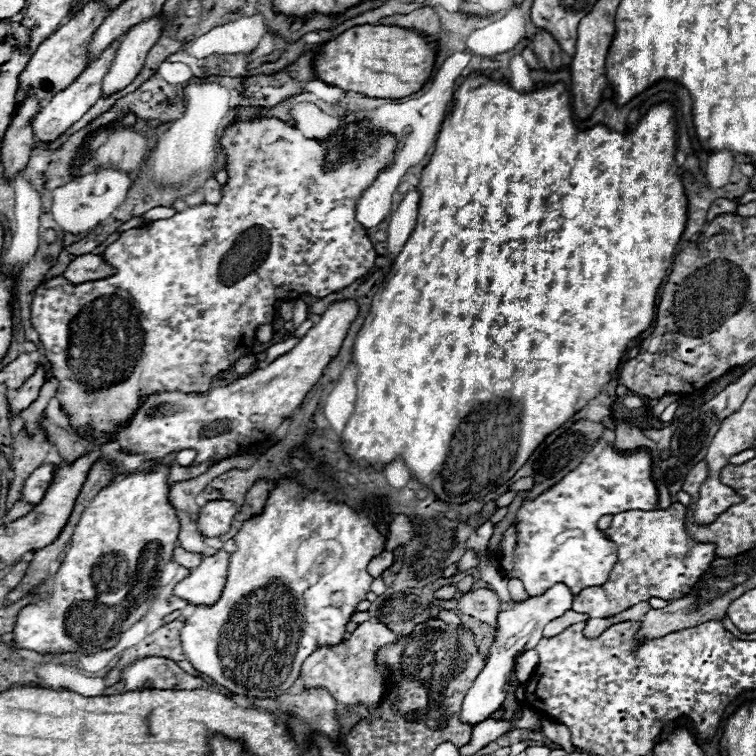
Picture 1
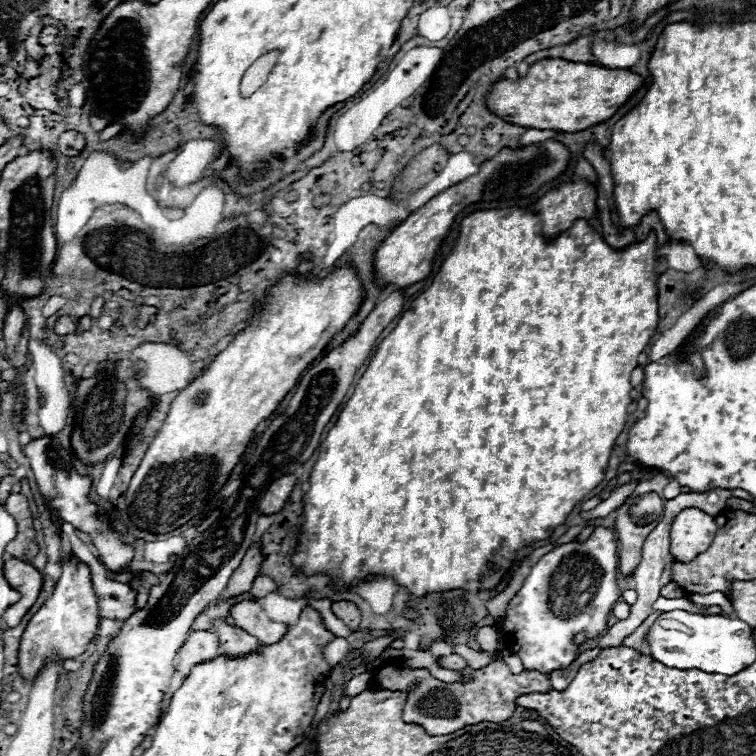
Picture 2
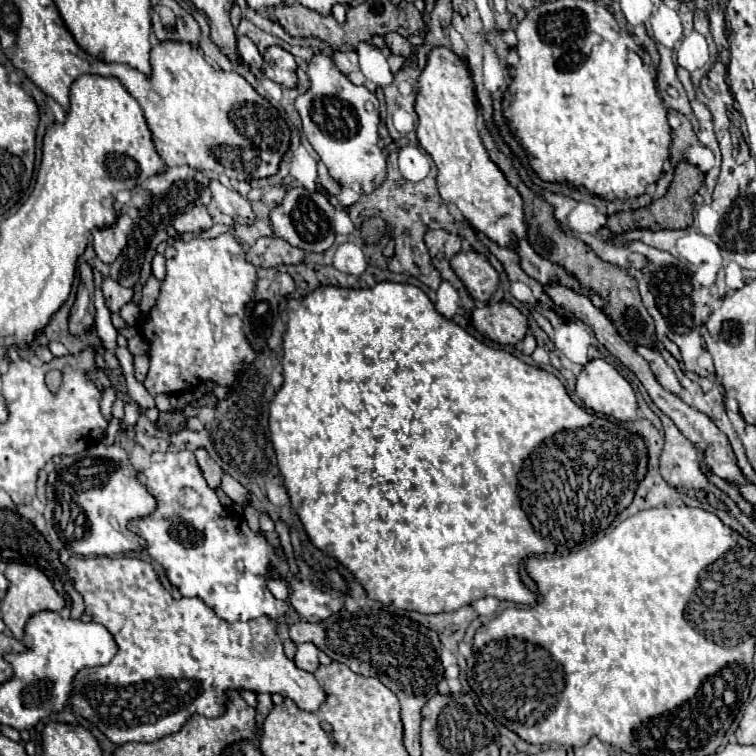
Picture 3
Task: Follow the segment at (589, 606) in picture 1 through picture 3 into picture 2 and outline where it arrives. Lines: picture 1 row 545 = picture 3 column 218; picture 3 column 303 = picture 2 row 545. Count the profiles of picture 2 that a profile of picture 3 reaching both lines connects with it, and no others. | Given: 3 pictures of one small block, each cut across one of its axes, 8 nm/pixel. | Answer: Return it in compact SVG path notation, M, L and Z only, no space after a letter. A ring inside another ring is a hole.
M698 508L682 510L672 524L672 558L678 562L688 562L696 554L704 552L716 532L716 522L712 516Z

